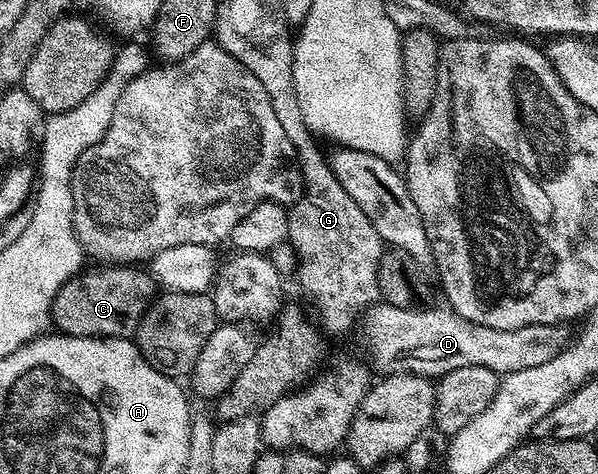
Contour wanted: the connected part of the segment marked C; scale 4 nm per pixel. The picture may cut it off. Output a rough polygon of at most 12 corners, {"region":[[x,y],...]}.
{"region":[[99,264],[51,305],[58,333],[131,338],[157,297],[146,269]]}

